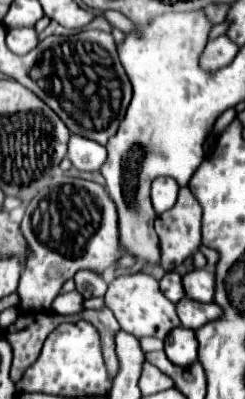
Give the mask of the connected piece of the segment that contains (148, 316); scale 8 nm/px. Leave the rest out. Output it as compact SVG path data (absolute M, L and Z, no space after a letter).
M132 276L114 278L108 284L108 292L104 300L106 300L106 306L116 314L120 328L134 334L136 338L156 336L164 340L172 328L180 326L176 306L162 292L138 292L138 278L132 278Z

